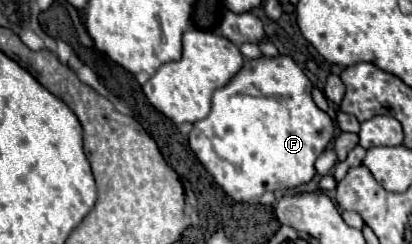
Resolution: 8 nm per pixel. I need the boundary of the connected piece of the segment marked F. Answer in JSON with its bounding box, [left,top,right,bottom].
[188,57,334,203]

